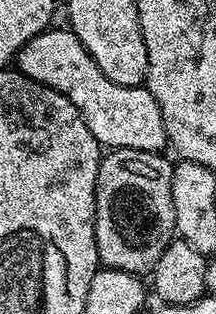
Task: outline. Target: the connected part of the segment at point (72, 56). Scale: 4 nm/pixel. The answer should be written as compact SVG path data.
M51 27L32 38L18 53L16 68L28 79L52 87L68 98L76 111L80 111L84 123L88 123L88 131L92 131L99 145L107 150L162 153L167 148L164 115L150 90L142 85L112 83L68 27Z

